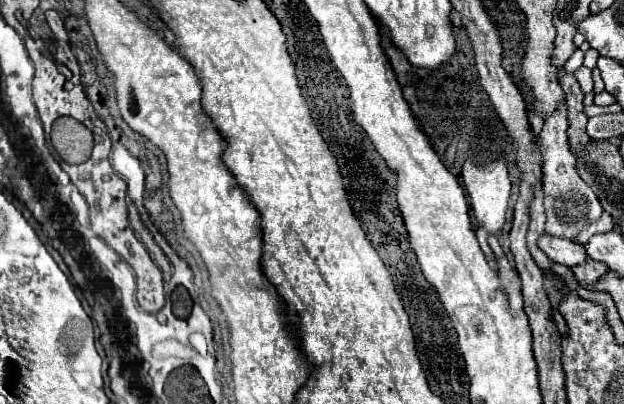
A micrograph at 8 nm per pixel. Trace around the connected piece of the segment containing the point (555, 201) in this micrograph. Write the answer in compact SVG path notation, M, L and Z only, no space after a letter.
M566 101L558 103L556 111L546 117L540 133L542 153L544 153L544 207L546 207L546 233L552 237L576 239L580 231L584 231L592 221L600 219L602 205L596 193L582 181L576 169L576 157L568 149L568 105Z

